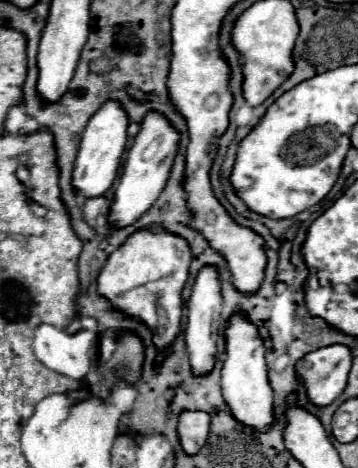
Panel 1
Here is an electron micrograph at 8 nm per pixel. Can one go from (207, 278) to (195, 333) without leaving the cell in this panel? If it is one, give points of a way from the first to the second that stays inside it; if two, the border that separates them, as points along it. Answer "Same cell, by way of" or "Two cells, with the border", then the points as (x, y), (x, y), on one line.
Same cell, by way of (200, 306)

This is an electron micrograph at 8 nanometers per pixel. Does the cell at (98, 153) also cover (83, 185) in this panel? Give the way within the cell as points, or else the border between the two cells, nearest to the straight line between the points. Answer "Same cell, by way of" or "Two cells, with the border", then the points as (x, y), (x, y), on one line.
Same cell, by way of (92, 170)

